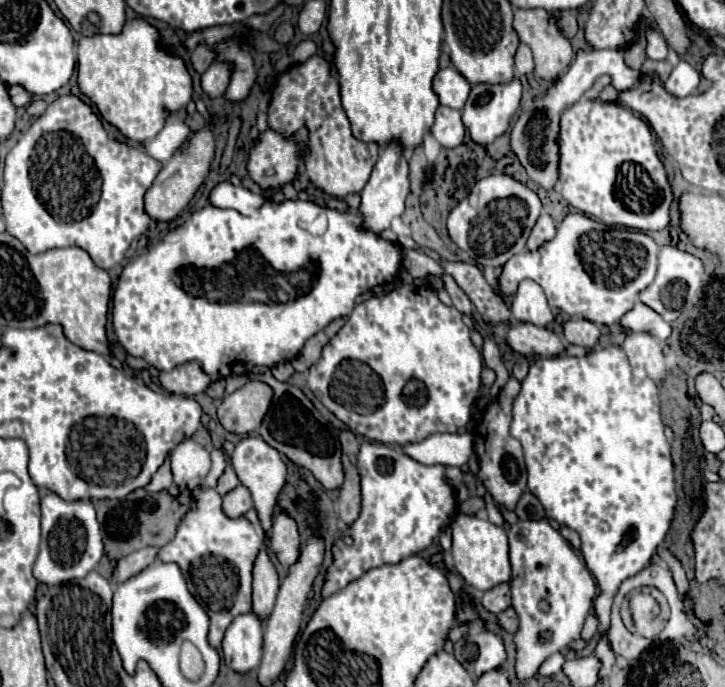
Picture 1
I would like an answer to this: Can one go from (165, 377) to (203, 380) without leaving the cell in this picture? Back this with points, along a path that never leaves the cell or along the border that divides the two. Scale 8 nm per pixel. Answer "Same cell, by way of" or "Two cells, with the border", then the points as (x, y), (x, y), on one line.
Same cell, by way of (186, 389)

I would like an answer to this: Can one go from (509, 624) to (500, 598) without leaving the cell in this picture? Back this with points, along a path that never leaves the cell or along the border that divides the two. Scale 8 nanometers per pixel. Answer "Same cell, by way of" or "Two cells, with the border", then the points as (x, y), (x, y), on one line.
Two cells, with the border (498, 615), (500, 612), (506, 610), (506, 608), (511, 607)

